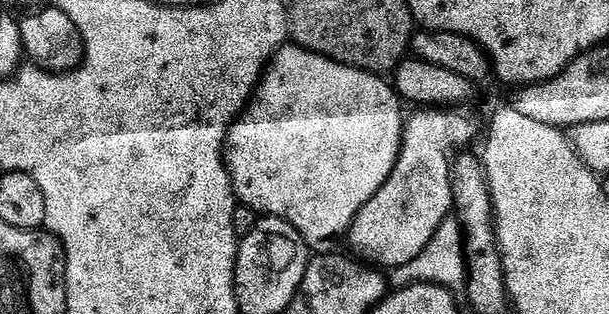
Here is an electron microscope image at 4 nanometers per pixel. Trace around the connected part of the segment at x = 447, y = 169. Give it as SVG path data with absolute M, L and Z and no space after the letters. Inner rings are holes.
M431 107L428 110L428 113L419 113L416 117L406 118L403 127L403 143L399 146L399 158L389 179L383 184L381 191L377 191L377 195L373 195L373 199L369 199L365 207L361 207L361 211L355 216L355 222L351 224L349 230L352 249L350 252L360 262L371 267L378 267L383 271L394 271L402 265L407 265L413 259L417 259L417 255L425 251L429 239L433 239L441 223L452 216L451 166L457 154L466 150L463 148L475 137L474 123L469 118L462 117L459 111L448 111L443 107Z

